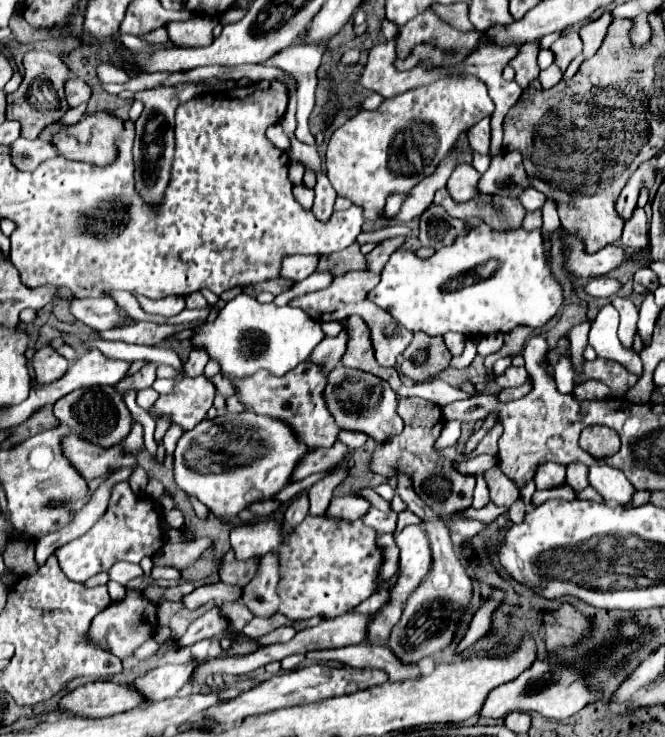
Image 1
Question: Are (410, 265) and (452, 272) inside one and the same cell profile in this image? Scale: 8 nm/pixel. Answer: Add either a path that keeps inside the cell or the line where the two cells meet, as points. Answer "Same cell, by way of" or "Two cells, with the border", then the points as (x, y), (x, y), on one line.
Same cell, by way of (431, 277)

